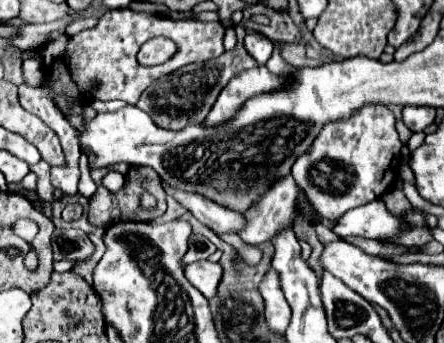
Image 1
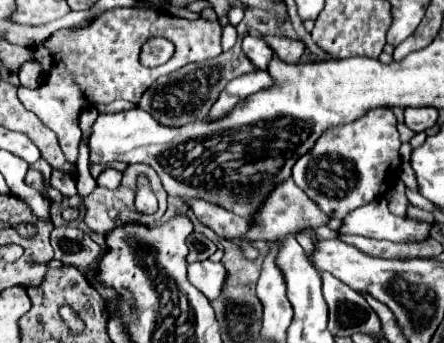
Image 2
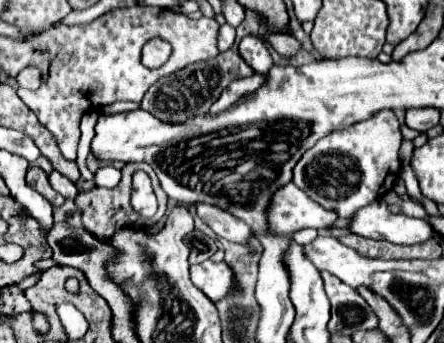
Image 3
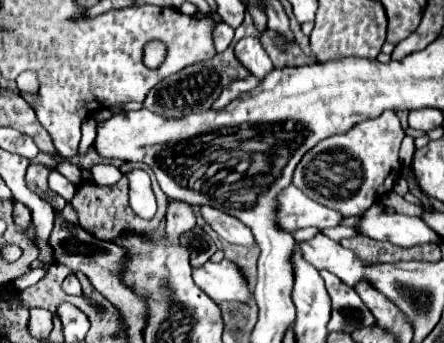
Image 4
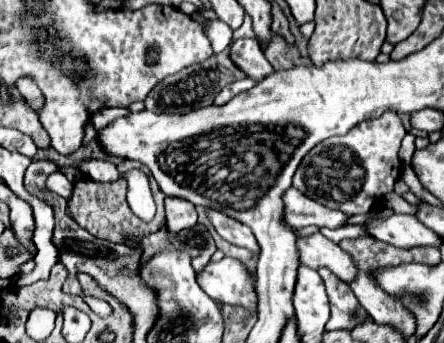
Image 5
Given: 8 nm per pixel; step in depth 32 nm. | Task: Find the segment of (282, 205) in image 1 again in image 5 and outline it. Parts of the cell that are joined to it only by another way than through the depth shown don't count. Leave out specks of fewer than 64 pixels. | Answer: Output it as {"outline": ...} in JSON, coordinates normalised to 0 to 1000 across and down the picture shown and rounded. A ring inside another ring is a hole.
{"outline":[[[658,542],[649,560],[640,560],[640,647],[662,671],[685,659],[761,665],[779,653],[779,630],[766,612],[748,612],[698,583]]]}

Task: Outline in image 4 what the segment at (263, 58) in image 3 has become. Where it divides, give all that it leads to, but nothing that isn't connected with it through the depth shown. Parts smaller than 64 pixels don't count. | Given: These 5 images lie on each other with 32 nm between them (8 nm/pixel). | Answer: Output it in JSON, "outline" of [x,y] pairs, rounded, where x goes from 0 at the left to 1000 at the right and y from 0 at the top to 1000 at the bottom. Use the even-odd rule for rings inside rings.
{"outline":[[[545,111],[541,122],[532,122],[527,146],[536,175],[581,227],[595,227],[617,198],[608,163],[599,157],[581,111]]]}

